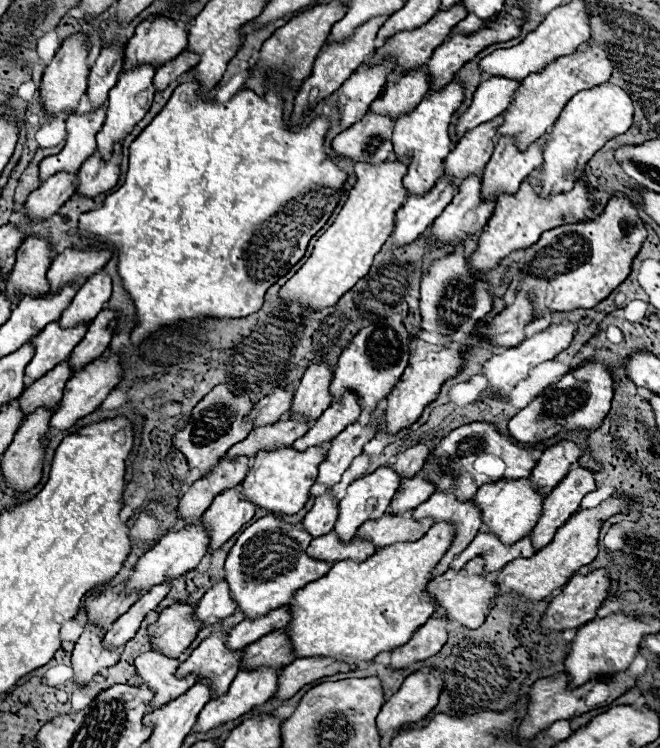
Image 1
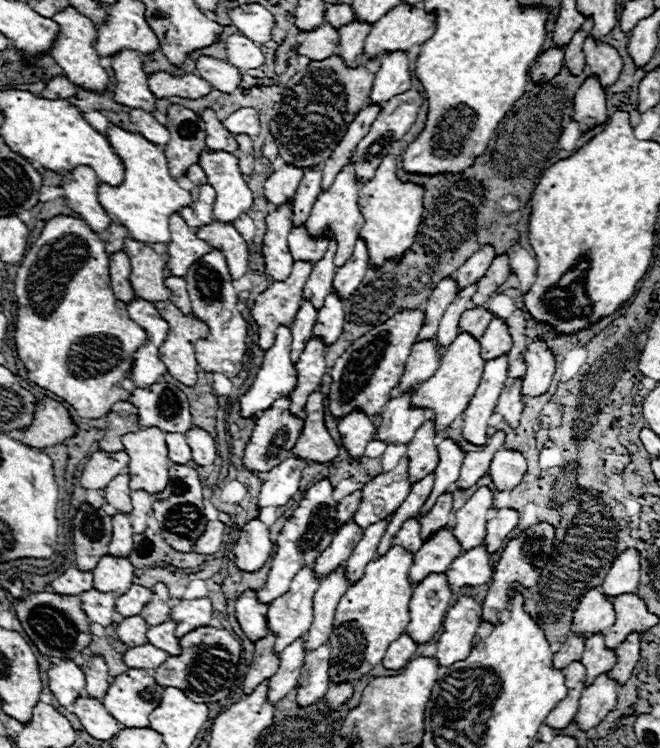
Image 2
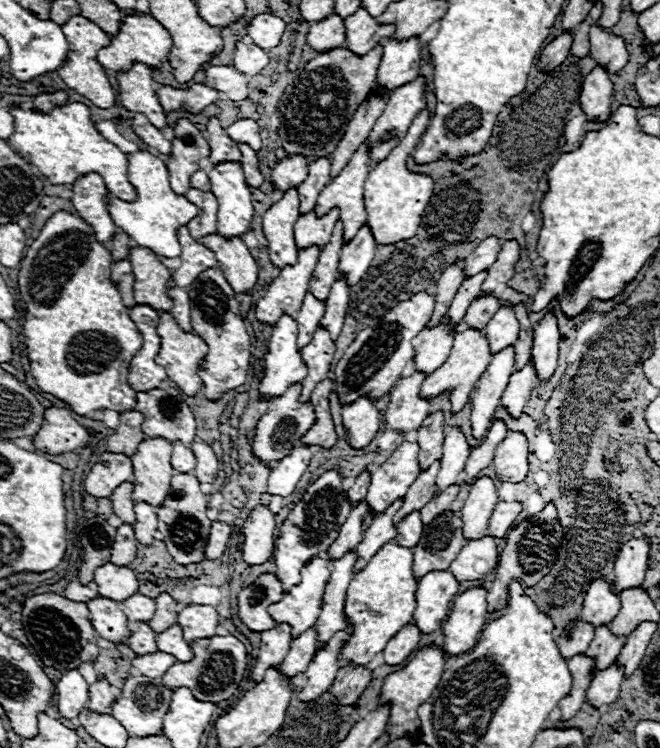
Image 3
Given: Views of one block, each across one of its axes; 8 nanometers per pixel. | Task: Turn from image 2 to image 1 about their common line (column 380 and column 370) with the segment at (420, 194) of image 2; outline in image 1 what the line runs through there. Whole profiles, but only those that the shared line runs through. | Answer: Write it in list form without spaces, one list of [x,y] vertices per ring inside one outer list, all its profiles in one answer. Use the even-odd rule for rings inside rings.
[[[410,156],[392,162],[356,162],[356,186],[350,190],[346,204],[336,216],[334,224],[318,238],[308,262],[282,286],[282,298],[298,298],[302,308],[316,310],[338,302],[342,294],[368,274],[372,258],[380,252],[382,244],[394,230],[396,212],[404,206],[408,192],[402,186]]]

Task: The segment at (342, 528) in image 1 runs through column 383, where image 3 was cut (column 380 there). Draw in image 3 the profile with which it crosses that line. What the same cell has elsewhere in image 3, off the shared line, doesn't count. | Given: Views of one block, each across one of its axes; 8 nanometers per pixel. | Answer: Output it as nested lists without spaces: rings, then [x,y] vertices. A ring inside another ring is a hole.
[[[404,442],[392,452],[392,456],[378,470],[372,472],[368,494],[364,498],[370,506],[370,514],[380,516],[384,514],[386,506],[406,496],[406,490],[420,474],[416,456],[418,444]]]

